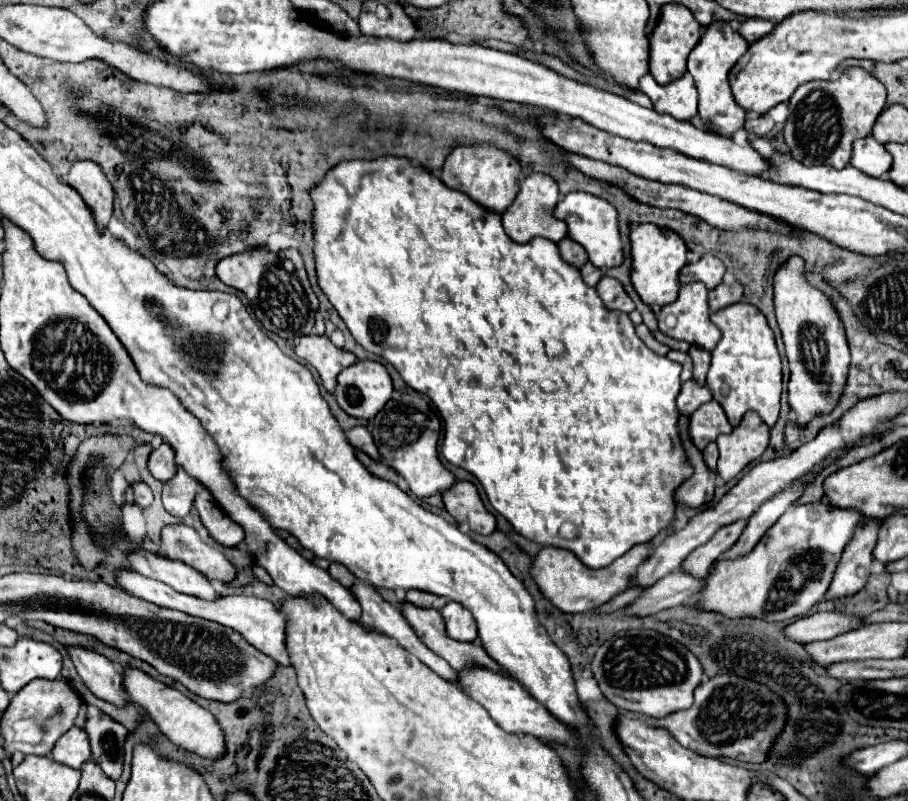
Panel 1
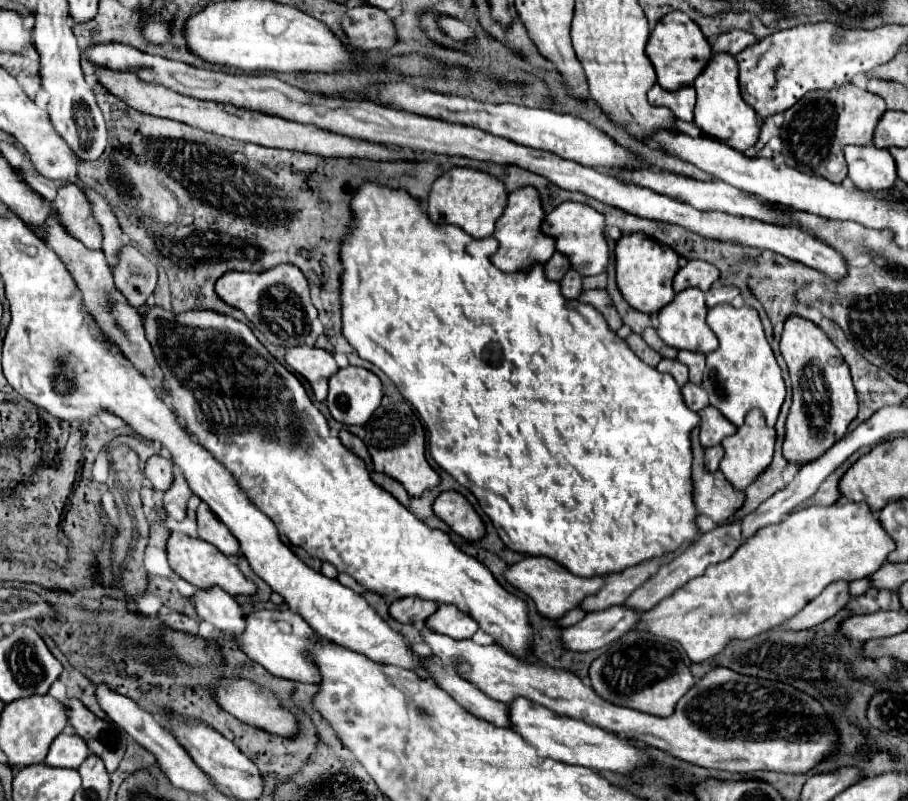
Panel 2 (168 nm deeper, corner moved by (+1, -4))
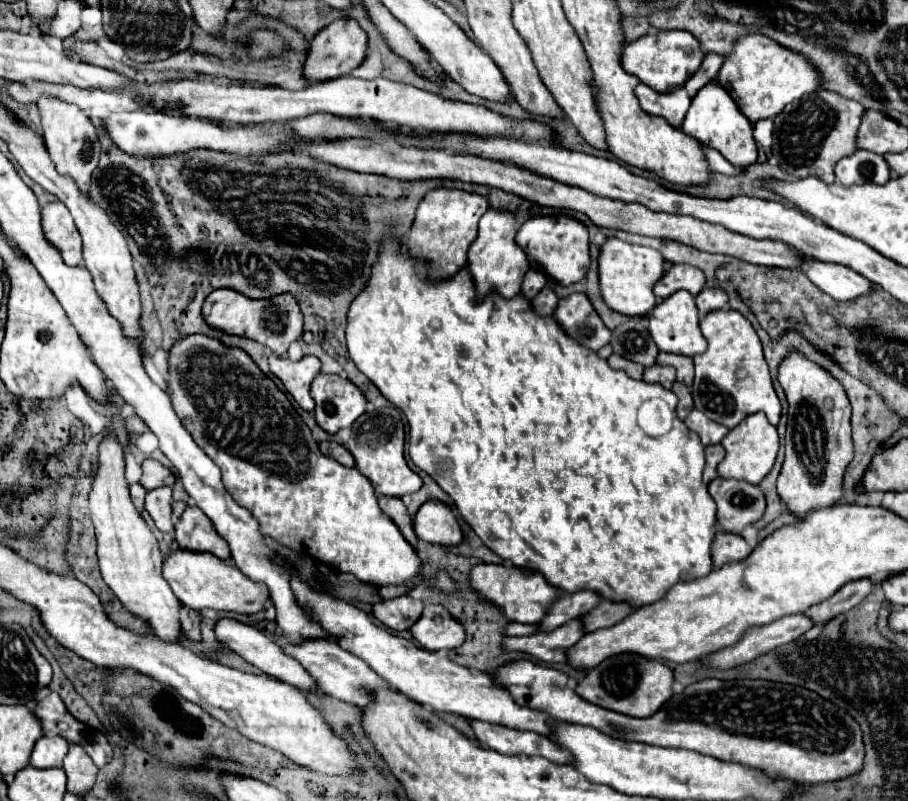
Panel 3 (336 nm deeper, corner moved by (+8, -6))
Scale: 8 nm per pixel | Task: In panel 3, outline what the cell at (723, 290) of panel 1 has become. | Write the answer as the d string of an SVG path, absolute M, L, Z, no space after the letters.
M704 288L698 296L696 296L696 306L700 310L700 316L712 312L712 310L720 310L728 306L728 296L724 290L720 288Z

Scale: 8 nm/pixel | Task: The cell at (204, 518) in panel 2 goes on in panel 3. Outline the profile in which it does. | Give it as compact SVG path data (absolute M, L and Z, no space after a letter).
M188 506L180 520L174 524L174 530L174 540L180 548L190 552L210 552L220 560L230 558L226 542L212 530L210 518L206 518L206 514L202 514L200 508Z

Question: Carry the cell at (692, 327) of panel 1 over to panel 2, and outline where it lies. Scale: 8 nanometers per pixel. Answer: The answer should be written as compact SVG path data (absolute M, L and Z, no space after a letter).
M687 288L675 294L673 302L667 304L663 310L659 310L657 320L657 332L661 336L661 340L673 348L679 350L691 350L691 352L701 352L701 354L709 354L717 348L717 336L711 332L711 328L705 322L707 316L707 304L705 304L705 294L699 288Z

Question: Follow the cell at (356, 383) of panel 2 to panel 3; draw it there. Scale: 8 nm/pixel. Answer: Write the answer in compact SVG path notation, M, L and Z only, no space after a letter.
M318 374L312 382L310 396L316 402L314 418L328 434L350 428L352 422L366 410L364 394L352 382L336 374Z

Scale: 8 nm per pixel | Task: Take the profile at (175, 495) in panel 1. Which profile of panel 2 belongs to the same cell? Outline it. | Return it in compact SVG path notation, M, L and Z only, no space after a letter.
M177 472L175 474L175 480L171 484L171 488L163 494L163 506L167 510L167 514L175 520L175 522L181 522L187 514L187 500L193 496L191 488L187 486L185 478Z

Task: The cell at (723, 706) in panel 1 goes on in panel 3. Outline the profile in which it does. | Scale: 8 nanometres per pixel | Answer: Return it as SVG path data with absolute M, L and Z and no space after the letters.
M520 660L514 664L506 664L496 670L496 680L510 690L514 700L522 706L532 706L536 710L544 710L554 714L554 720L568 722L568 724L582 724L602 730L618 740L642 742L662 748L684 748L694 750L698 754L714 756L724 762L738 762L744 766L752 766L764 770L768 774L784 776L792 782L800 784L818 784L818 782L834 782L842 778L850 778L864 768L864 742L862 730L858 722L846 714L846 710L826 702L820 694L806 690L794 684L780 684L768 680L702 680L688 686L684 692L672 696L662 708L648 718L632 718L626 714L616 714L612 710L604 710L590 702L584 702L574 690L566 684L566 674L554 668L544 668L532 664L528 660Z

